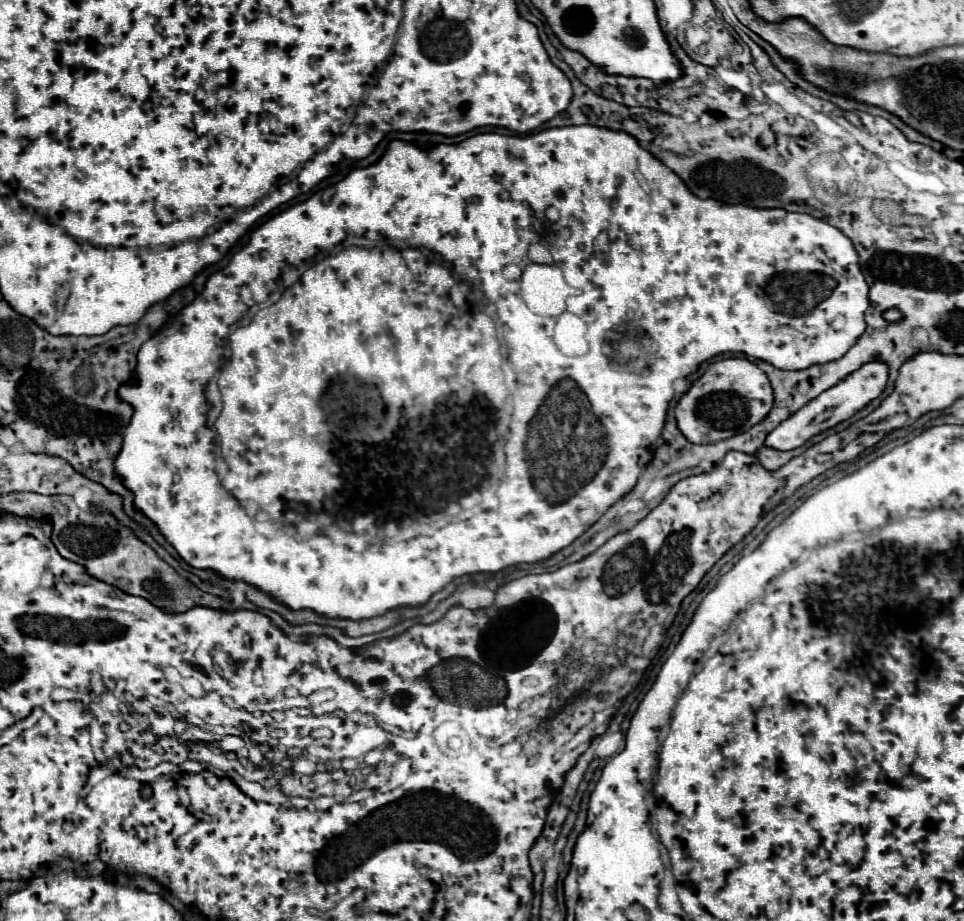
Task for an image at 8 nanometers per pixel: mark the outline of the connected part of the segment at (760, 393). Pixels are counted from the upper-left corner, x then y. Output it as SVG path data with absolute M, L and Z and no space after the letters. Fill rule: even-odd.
M745 357L713 361L675 407L679 431L691 443L715 443L761 423L773 407L767 375Z

